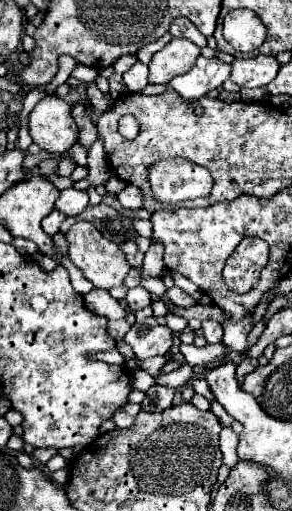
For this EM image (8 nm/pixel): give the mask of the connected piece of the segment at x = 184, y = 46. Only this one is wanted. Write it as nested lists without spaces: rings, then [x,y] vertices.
[[[172,39],[162,51],[154,53],[152,61],[148,63],[150,75],[148,83],[152,85],[166,85],[172,77],[186,73],[194,59],[200,55],[200,47],[196,47],[188,39]]]

